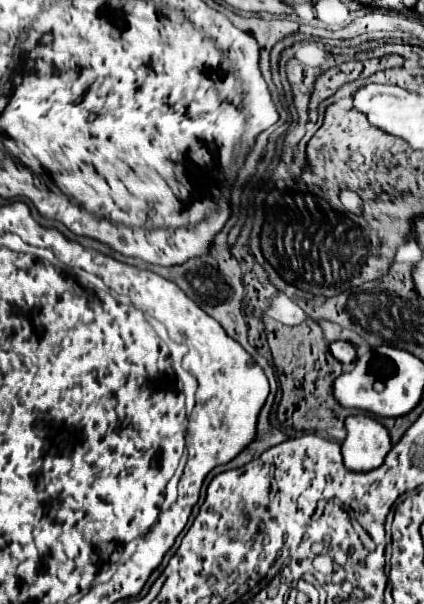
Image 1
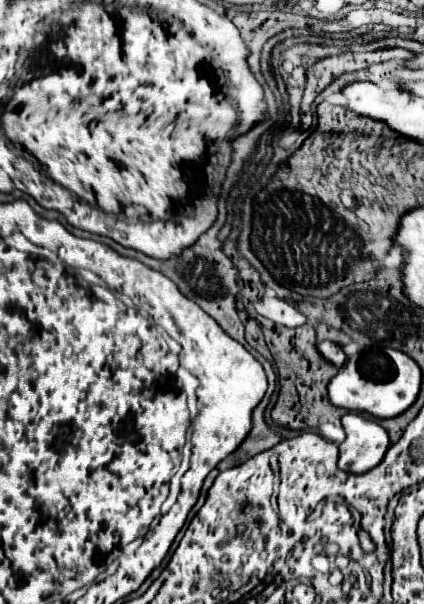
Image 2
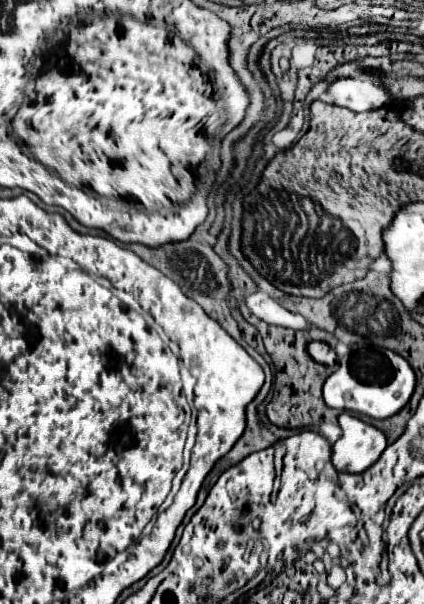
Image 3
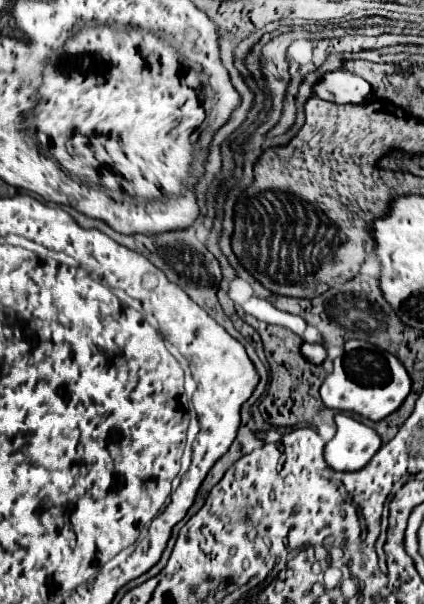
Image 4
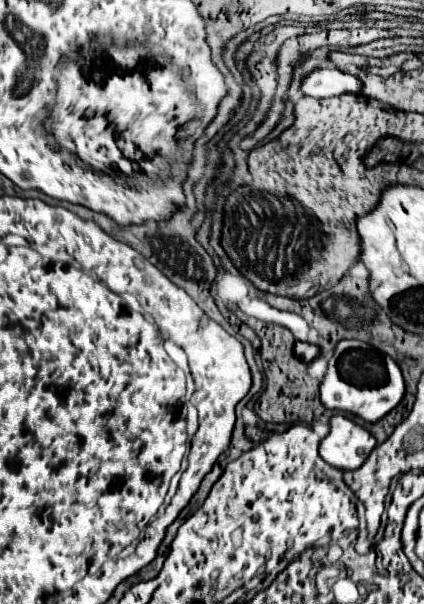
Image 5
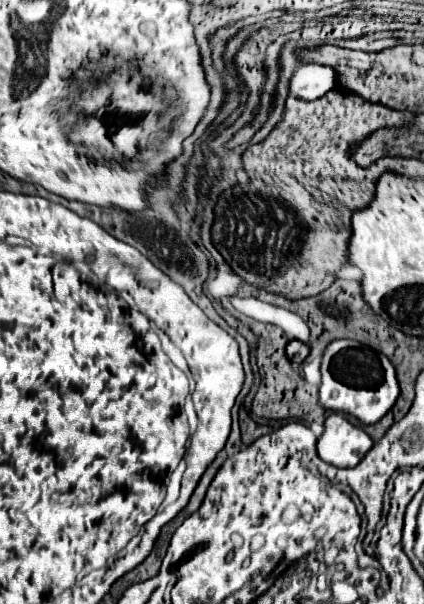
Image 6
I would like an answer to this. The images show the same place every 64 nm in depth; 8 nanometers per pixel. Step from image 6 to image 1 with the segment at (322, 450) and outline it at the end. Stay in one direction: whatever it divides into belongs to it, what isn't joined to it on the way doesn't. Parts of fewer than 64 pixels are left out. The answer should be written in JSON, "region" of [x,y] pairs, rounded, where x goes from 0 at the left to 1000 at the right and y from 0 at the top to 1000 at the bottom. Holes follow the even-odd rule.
{"region":[[[844,685],[816,692],[821,722],[807,732],[807,755],[821,778],[868,781],[892,775],[920,748],[915,712],[877,689]]]}

